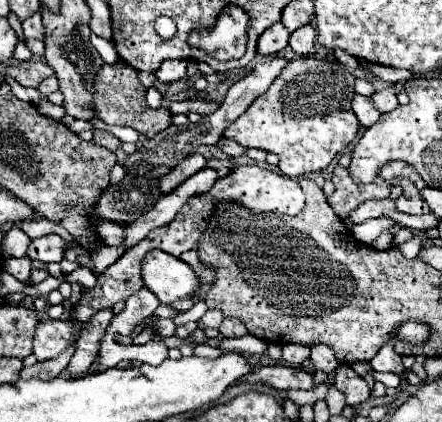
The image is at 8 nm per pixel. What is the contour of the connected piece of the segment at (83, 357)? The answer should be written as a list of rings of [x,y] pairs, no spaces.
[[[103,308],[103,310],[95,312],[91,316],[91,320],[85,324],[85,328],[77,340],[75,356],[71,358],[71,362],[67,366],[71,376],[83,376],[89,370],[89,366],[93,364],[93,360],[97,358],[99,340],[103,336],[103,332],[107,330],[111,316],[113,316],[113,308]]]

